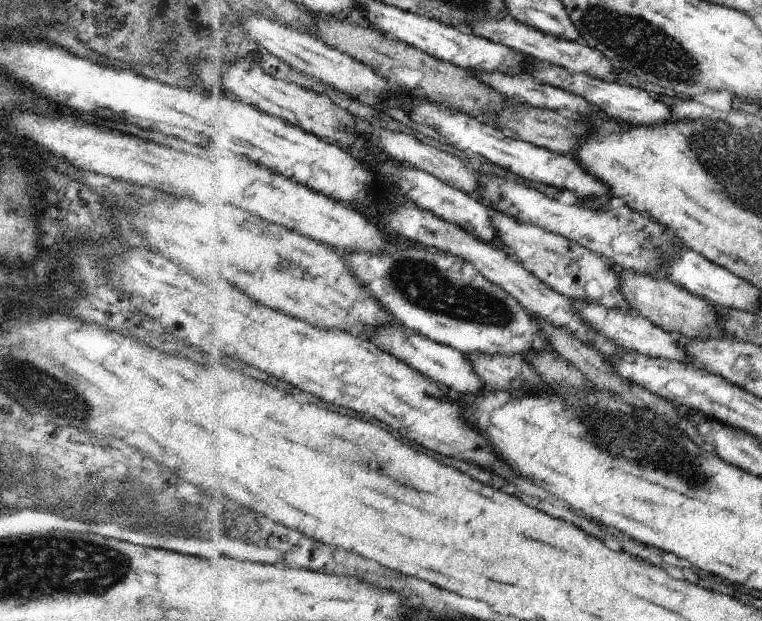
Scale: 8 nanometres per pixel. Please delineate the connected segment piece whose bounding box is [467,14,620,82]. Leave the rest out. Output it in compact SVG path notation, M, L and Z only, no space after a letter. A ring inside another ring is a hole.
M512 15L506 18L490 18L490 20L476 20L470 24L467 31L474 33L476 36L486 37L488 40L498 44L508 46L516 52L520 52L527 58L532 58L538 62L554 64L554 66L564 67L574 74L588 74L592 78L604 80L604 82L619 82L617 78L618 70L612 66L610 60L596 48L590 48L578 44L576 41L564 40L564 37L557 37L542 32L540 29L532 28L531 25L522 24Z

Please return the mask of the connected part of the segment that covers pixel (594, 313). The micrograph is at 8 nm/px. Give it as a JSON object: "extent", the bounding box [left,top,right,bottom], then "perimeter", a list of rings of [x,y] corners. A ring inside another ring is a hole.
{"extent":[572,300,690,363],"perimeter":[[[572,300],[572,304],[576,304],[576,310],[588,322],[590,328],[596,328],[598,332],[606,334],[608,340],[614,340],[618,346],[630,351],[635,350],[640,354],[652,356],[652,358],[690,363],[686,350],[684,350],[686,340],[682,340],[681,334],[666,332],[663,328],[652,324],[647,318],[640,316],[637,311],[622,312],[618,308],[604,310],[604,306],[600,306],[600,302],[586,302],[586,300]]]}

